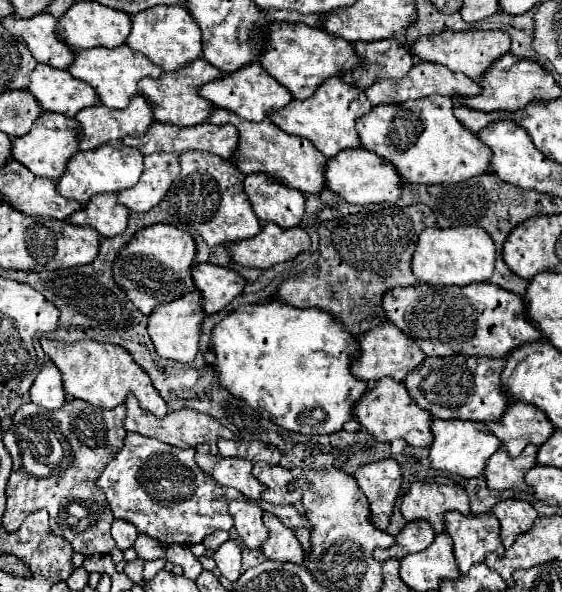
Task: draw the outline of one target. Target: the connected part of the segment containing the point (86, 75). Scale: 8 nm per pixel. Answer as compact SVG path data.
M120 45L116 49L82 49L76 53L74 63L68 69L76 79L86 81L88 85L94 87L94 91L100 95L102 105L112 107L112 109L124 109L128 107L130 99L138 93L138 81L144 77L160 77L162 69L148 61L146 55L128 49L128 45Z

